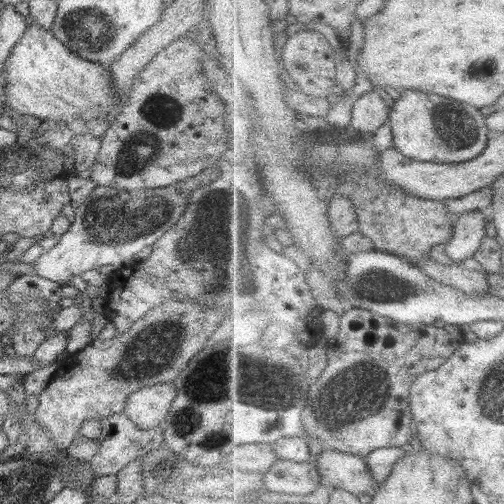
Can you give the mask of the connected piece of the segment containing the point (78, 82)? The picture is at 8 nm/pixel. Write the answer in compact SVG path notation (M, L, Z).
M30 15L27 19L27 31L19 40L19 43L11 49L5 62L7 75L4 86L5 94L1 95L1 100L20 114L65 122L65 124L70 124L74 120L82 120L82 122L88 123L90 120L101 120L101 118L112 123L116 117L120 116L124 104L122 101L119 102L119 98L112 88L112 75L108 66L84 60L81 56L74 54L51 31L33 22Z

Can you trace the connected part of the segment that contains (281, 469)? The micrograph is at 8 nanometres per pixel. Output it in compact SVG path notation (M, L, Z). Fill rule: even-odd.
M280 459L274 470L268 471L266 482L270 490L286 494L312 494L324 482L316 463Z

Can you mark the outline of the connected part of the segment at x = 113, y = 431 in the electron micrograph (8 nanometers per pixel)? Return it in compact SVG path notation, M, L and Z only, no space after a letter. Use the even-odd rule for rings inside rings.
M124 413L108 416L101 421L101 431L94 439L100 446L89 463L96 477L118 475L129 463L160 447L165 438L160 427L154 430L142 430L132 423Z

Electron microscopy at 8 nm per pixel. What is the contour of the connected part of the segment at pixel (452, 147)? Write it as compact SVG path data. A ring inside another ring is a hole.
M404 90L402 98L392 102L391 128L394 146L410 158L442 164L461 163L477 159L488 147L491 130L486 116L477 106L454 98L440 98L420 90Z

